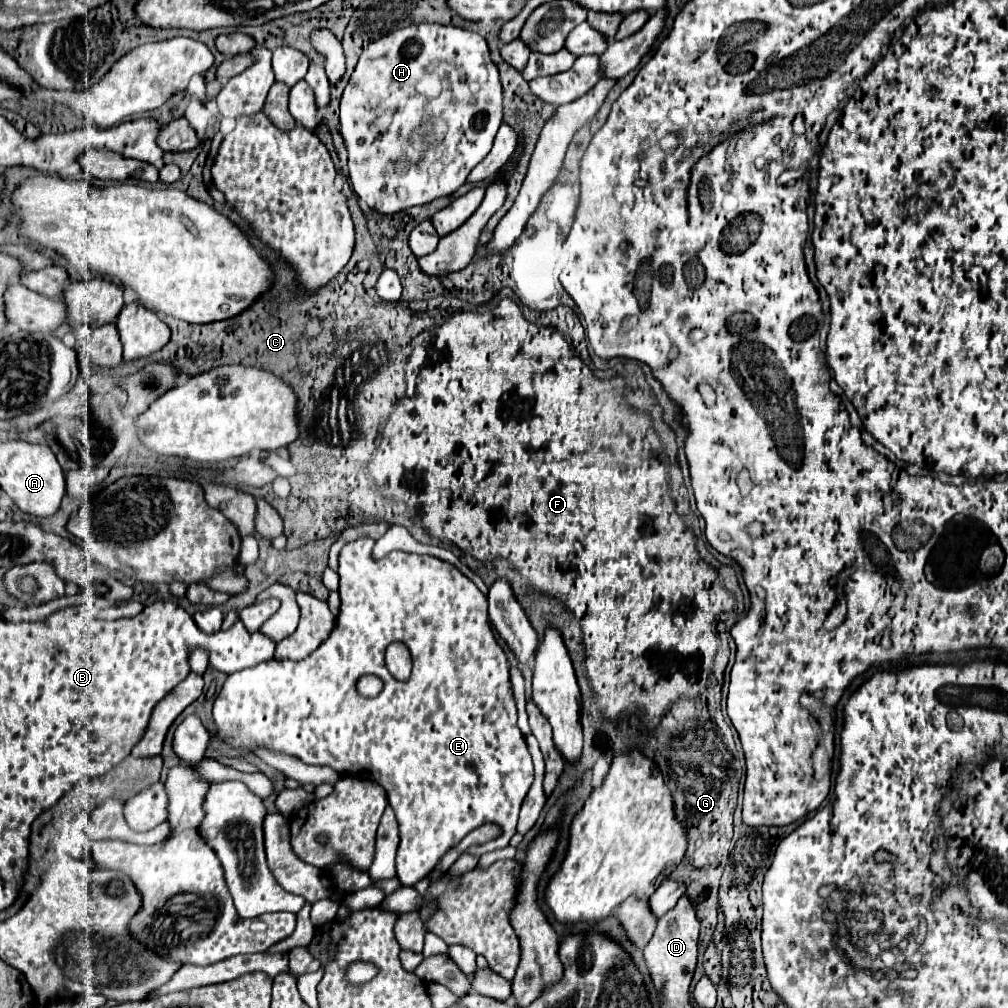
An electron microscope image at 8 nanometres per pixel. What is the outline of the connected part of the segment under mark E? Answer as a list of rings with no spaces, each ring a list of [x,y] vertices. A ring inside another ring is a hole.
[[[357,538],[353,542],[347,542],[341,548],[339,554],[339,596],[341,596],[341,614],[337,616],[337,624],[331,632],[331,636],[307,658],[303,660],[269,660],[261,662],[253,668],[239,670],[235,674],[229,674],[221,692],[215,698],[213,704],[213,718],[219,730],[219,738],[233,744],[239,750],[253,750],[253,748],[271,748],[277,752],[285,752],[291,756],[297,756],[305,764],[313,766],[329,766],[337,770],[341,776],[361,776],[361,778],[371,778],[373,782],[381,784],[387,794],[391,796],[391,808],[395,810],[395,817],[399,825],[399,850],[397,850],[397,878],[403,886],[413,886],[417,884],[423,876],[427,876],[435,864],[441,860],[441,856],[453,848],[461,838],[465,838],[471,830],[483,826],[483,824],[497,824],[501,828],[501,836],[479,846],[471,846],[469,854],[481,856],[485,852],[505,848],[511,840],[511,836],[517,832],[517,816],[521,802],[533,782],[533,762],[531,754],[525,744],[525,736],[517,728],[517,708],[515,708],[515,698],[513,698],[513,686],[509,680],[509,662],[503,652],[503,648],[497,644],[493,630],[489,628],[489,618],[487,618],[487,598],[479,592],[479,588],[463,576],[455,566],[435,558],[435,556],[419,556],[419,554],[407,554],[407,552],[389,552],[381,560],[371,558],[371,548],[373,548],[373,538]],[[391,642],[403,642],[408,647],[413,660],[413,672],[411,672],[407,682],[395,680],[383,662],[385,648]],[[373,674],[383,680],[383,690],[375,698],[363,698],[355,690],[355,682],[359,676]]]

